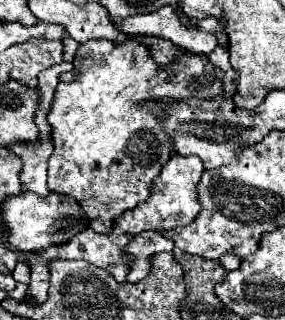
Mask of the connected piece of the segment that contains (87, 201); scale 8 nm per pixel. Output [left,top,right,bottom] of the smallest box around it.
[47,39,223,233]

